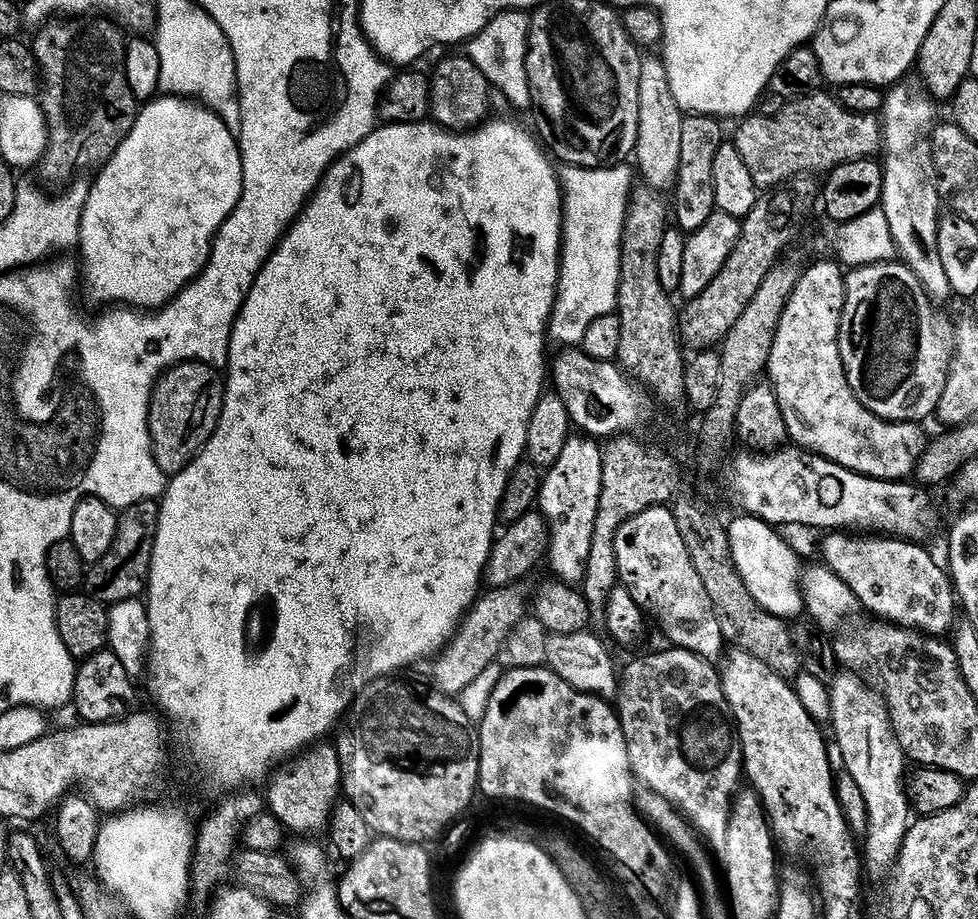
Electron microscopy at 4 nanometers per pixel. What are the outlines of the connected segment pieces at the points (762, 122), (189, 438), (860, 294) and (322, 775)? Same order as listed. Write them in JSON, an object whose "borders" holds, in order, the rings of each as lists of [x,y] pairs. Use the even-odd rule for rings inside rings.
{"borders":[[[[824,95],[801,96],[798,100],[785,103],[781,107],[784,109],[774,113],[773,116],[752,114],[739,121],[740,129],[736,132],[734,143],[738,154],[742,154],[742,162],[746,162],[746,167],[750,170],[757,189],[772,190],[777,186],[787,185],[797,178],[816,174],[812,172],[827,174],[840,164],[855,160],[867,160],[875,157],[881,151],[882,124],[875,115],[851,112],[850,109],[841,106],[839,99],[832,97],[831,100],[830,97]]],[[[199,362],[178,364],[157,380],[148,407],[148,429],[154,430],[150,432],[154,434],[152,453],[165,476],[171,478],[184,471],[216,433],[224,409],[224,386],[217,369]],[[156,434],[160,438],[155,438]]],[[[903,262],[865,264],[863,268],[853,268],[847,273],[846,291],[844,294],[844,317],[840,319],[840,353],[842,354],[844,369],[848,375],[848,385],[854,390],[858,402],[862,402],[862,406],[866,406],[866,410],[870,410],[878,418],[891,420],[893,424],[915,424],[917,422],[925,422],[924,420],[930,419],[935,412],[937,415],[940,408],[940,399],[946,390],[948,368],[952,364],[952,353],[956,351],[956,338],[953,325],[951,323],[948,325],[936,312],[939,312],[937,305],[928,299],[916,275]]],[[[328,742],[317,743],[301,752],[287,766],[281,767],[271,777],[270,783],[266,804],[271,814],[281,822],[286,821],[289,833],[300,832],[296,834],[304,838],[315,837],[315,832],[323,828],[325,831],[331,825],[332,812],[342,796],[339,751],[333,745],[331,748]]]]}

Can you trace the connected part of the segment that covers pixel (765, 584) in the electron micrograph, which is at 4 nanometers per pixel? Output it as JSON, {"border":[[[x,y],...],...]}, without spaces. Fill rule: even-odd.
{"border":[[[740,514],[733,524],[727,525],[727,530],[736,573],[746,582],[746,590],[750,590],[759,608],[785,622],[792,622],[795,616],[803,617],[806,611],[801,592],[802,563],[795,550],[776,533],[779,531],[765,520],[747,514]]]}

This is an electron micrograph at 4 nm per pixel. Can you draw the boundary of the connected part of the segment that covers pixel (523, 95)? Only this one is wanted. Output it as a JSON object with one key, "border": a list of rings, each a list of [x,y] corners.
{"border":[[[527,11],[499,12],[474,39],[467,41],[466,54],[486,74],[489,85],[500,92],[516,108],[532,108],[534,101],[530,90],[530,78],[526,70],[528,35],[532,29],[532,17]]]}

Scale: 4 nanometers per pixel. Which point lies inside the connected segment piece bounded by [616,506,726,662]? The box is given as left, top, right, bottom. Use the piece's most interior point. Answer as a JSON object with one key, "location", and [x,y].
{"location":[649,547]}

